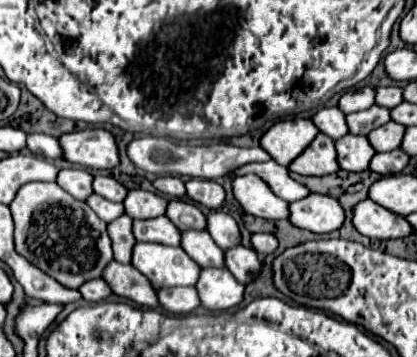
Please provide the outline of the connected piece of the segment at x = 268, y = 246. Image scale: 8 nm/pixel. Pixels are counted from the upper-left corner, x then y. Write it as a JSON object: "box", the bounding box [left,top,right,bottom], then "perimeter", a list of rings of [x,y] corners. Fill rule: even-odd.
{"box":[250,233,278,255],"perimeter":[[[254,233],[254,235],[250,237],[250,243],[252,243],[252,249],[254,249],[258,255],[274,253],[276,247],[278,247],[276,237],[270,235],[270,233]]]}

